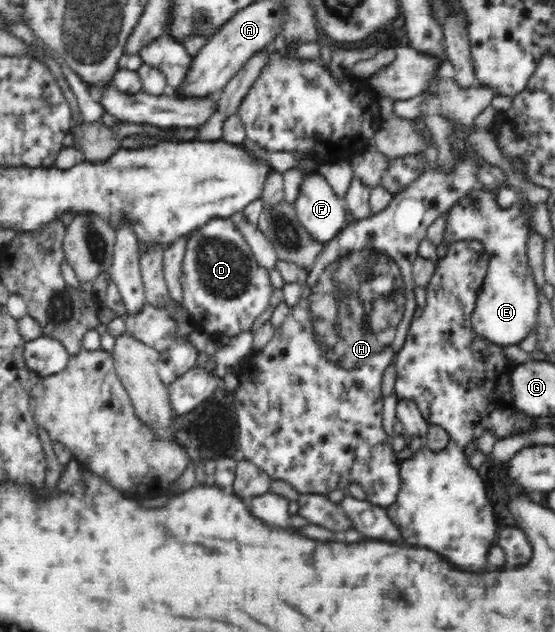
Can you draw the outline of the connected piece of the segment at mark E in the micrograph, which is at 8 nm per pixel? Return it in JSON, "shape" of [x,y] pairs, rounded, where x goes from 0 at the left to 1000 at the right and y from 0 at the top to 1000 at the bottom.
{"shape":[[[861,294],[845,301],[840,310],[829,312],[829,316],[805,334],[798,384],[814,386],[825,380],[863,380],[870,384],[881,402],[881,424],[849,498],[849,516],[852,525],[867,536],[915,547],[915,544],[941,541],[960,525],[971,494],[971,460],[951,411],[951,388],[948,388],[951,386],[951,351],[941,339],[941,326],[928,321],[917,329],[905,329],[897,324],[894,310],[872,296]]]}

